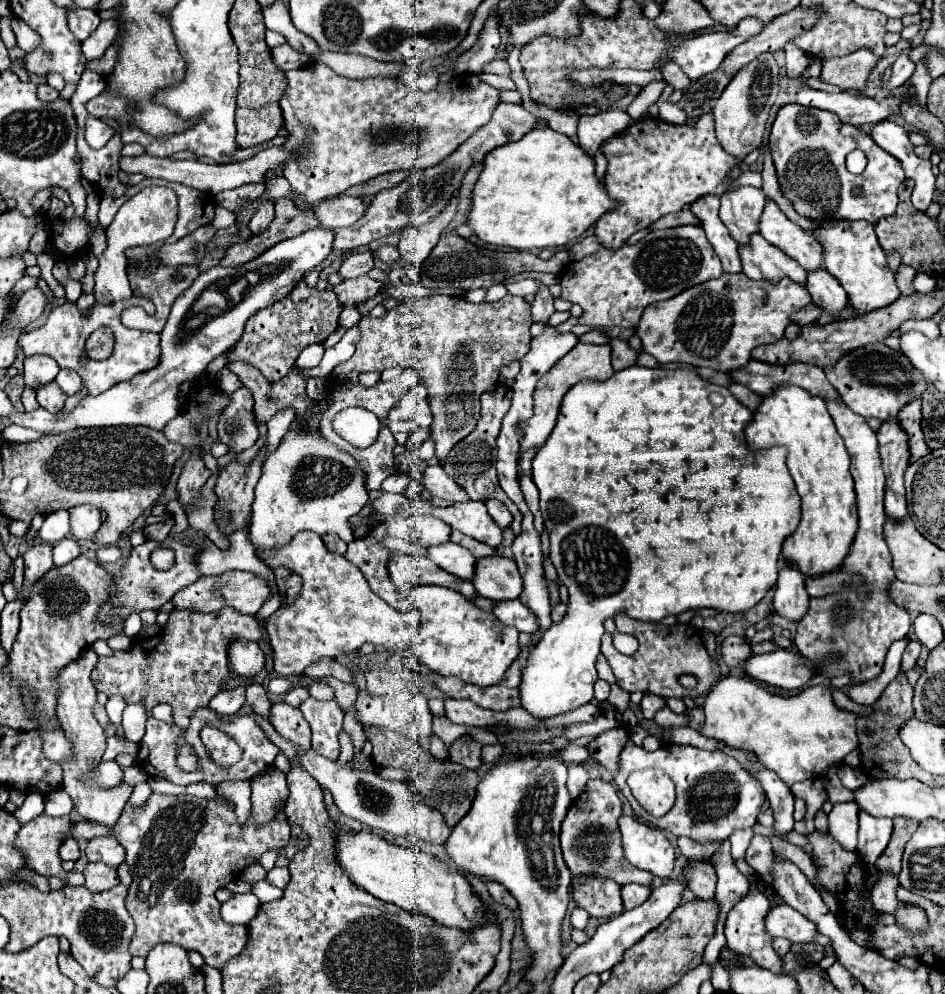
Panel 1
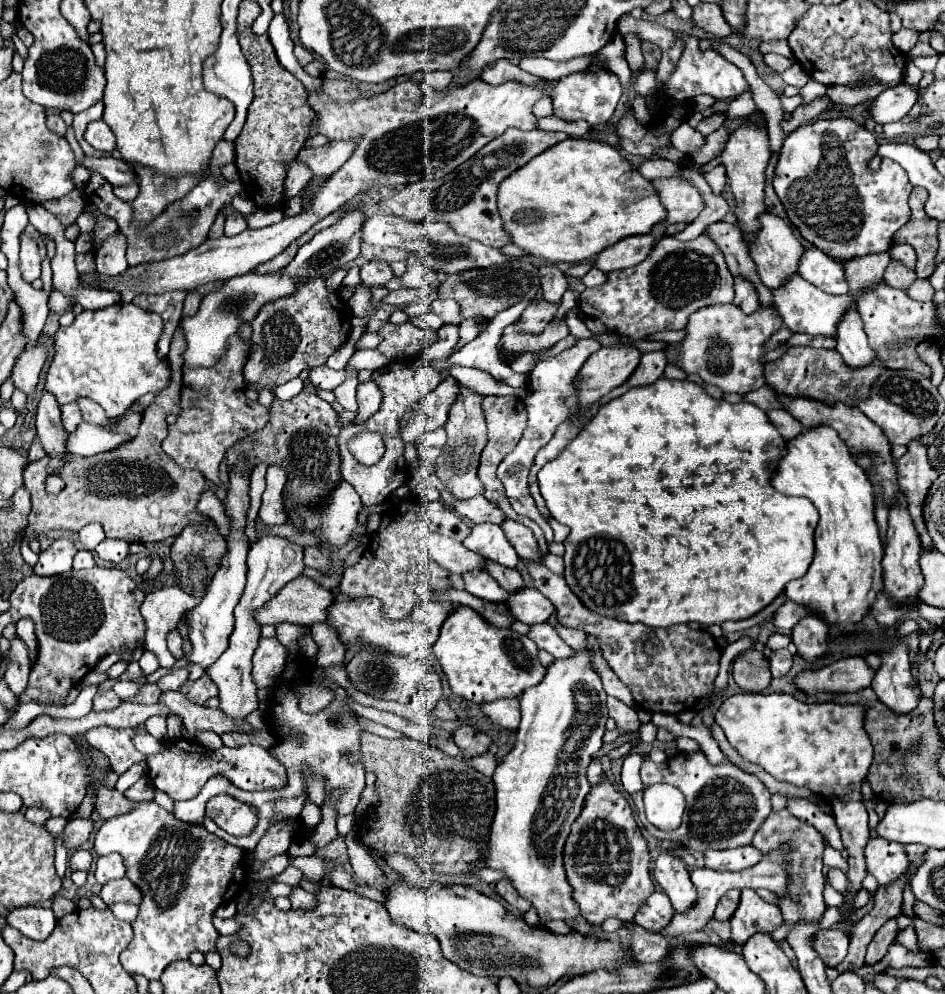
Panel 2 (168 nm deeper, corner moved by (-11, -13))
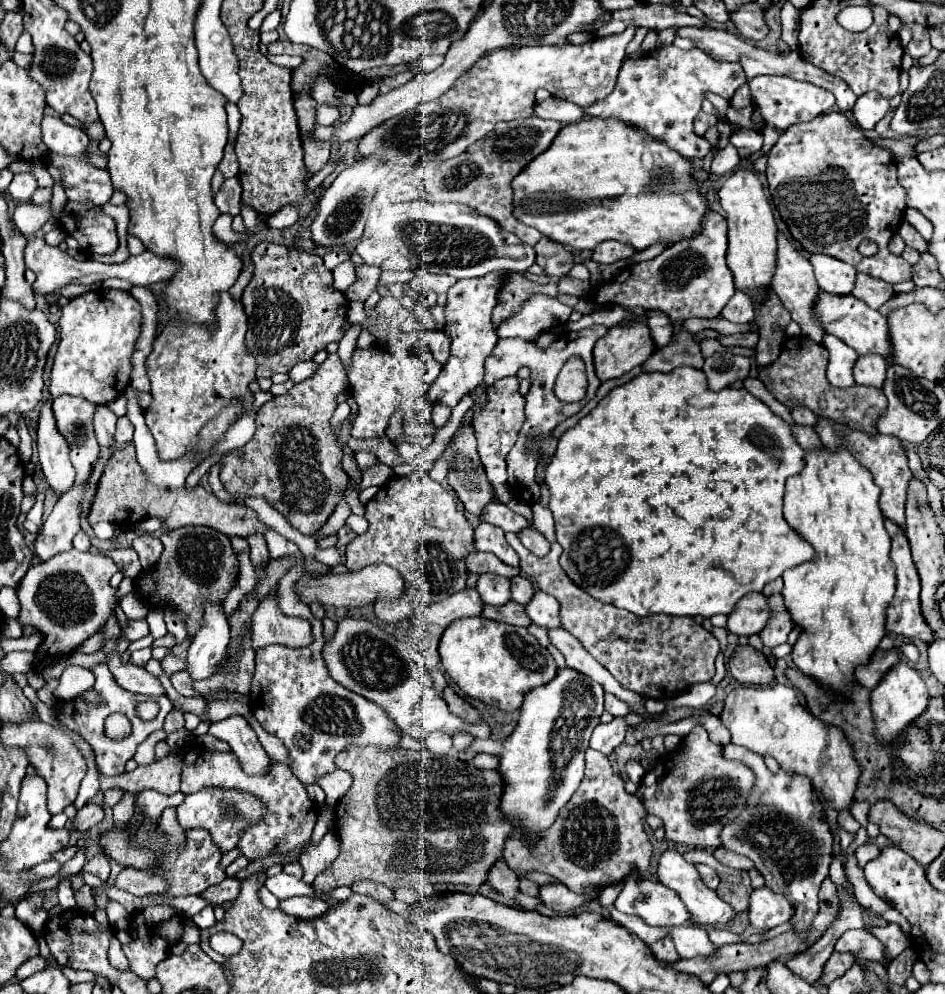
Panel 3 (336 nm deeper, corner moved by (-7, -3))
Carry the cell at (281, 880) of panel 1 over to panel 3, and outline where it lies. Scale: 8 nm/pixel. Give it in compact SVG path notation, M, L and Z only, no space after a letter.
M293 896L293 898L281 900L279 908L285 914L289 914L289 916L303 918L303 920L311 920L311 918L321 916L329 908L329 904L325 900L311 898L311 896Z

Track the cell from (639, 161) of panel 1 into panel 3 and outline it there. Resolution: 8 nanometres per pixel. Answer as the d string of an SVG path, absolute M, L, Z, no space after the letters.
M601 242L595 250L593 250L593 260L597 264L613 264L621 258L631 258L635 254L635 250L631 250L627 244L623 242Z

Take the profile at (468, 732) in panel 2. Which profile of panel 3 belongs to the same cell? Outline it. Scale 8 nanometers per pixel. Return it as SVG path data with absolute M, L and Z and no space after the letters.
M447 686L445 692L443 692L443 698L445 698L445 702L447 702L451 714L463 718L465 722L479 722L479 720L481 720L479 712L477 712L471 704L467 704L463 698L459 698L459 696L453 692L453 688Z

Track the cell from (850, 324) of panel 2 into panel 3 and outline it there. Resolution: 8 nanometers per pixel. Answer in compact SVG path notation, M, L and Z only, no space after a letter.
M861 354L855 360L855 370L853 370L855 382L881 388L883 380L885 380L885 368L887 368L887 362L885 362L883 356Z

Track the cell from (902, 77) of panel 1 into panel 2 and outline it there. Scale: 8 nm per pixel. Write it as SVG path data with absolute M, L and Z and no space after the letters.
M897 84L895 88L883 90L869 108L871 118L877 124L889 124L889 122L899 122L915 104L917 92L913 92L907 84Z

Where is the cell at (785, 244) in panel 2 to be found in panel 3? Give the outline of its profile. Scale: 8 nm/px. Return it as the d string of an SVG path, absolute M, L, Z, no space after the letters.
M781 232L777 234L777 266L775 266L775 274L771 278L771 290L779 296L779 300L783 302L783 306L791 312L791 318L801 326L803 336L807 336L813 342L821 344L821 338L825 336L825 332L821 330L821 326L811 316L811 308L813 308L817 290L819 290L817 280L813 276L813 266L811 266L809 258L805 258L803 252L795 250L795 246L791 244L791 240L785 238Z

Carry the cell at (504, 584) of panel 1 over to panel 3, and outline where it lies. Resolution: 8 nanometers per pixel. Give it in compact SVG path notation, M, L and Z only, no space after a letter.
M535 590L531 602L527 602L525 606L527 616L531 618L531 622L543 626L543 628L555 628L561 626L559 624L559 602L555 602L553 596Z

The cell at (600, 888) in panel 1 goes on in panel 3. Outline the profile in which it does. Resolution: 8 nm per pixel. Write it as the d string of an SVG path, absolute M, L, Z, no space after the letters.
M663 938L661 942L655 942L655 944L651 944L649 948L651 948L651 952L655 954L655 958L661 960L661 962L673 962L673 960L679 958L679 954L677 954L671 938Z

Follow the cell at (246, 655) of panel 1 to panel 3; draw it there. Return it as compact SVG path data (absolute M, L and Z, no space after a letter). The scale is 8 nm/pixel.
M263 598L257 612L253 614L253 630L251 630L251 646L259 650L269 644L285 644L285 646L307 646L313 642L311 624L301 618L283 616L277 608L277 600Z

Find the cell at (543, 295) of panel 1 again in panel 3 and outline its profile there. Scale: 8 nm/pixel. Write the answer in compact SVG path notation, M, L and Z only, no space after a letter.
M541 238L535 244L535 252L537 252L537 264L551 278L561 278L561 276L569 274L571 266L575 264L573 254L569 250L565 250L565 246L561 246L549 238Z

